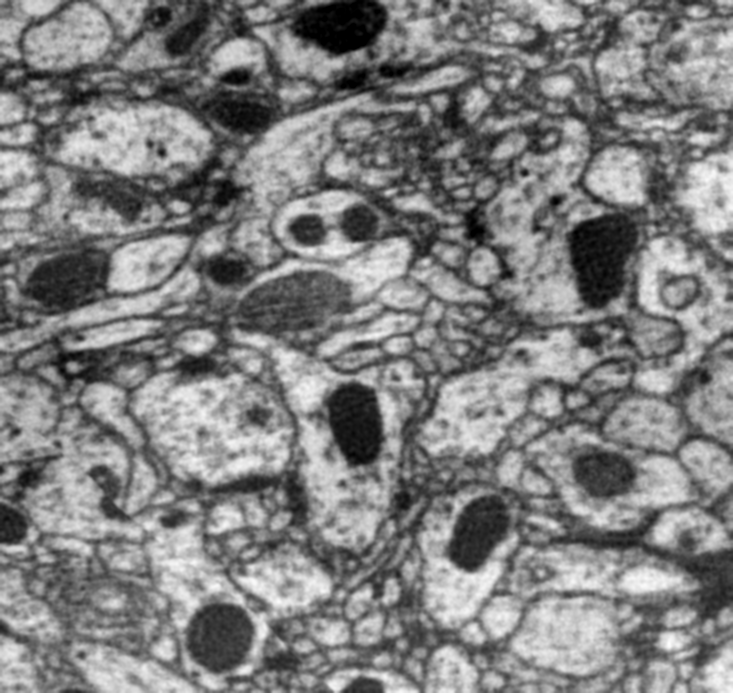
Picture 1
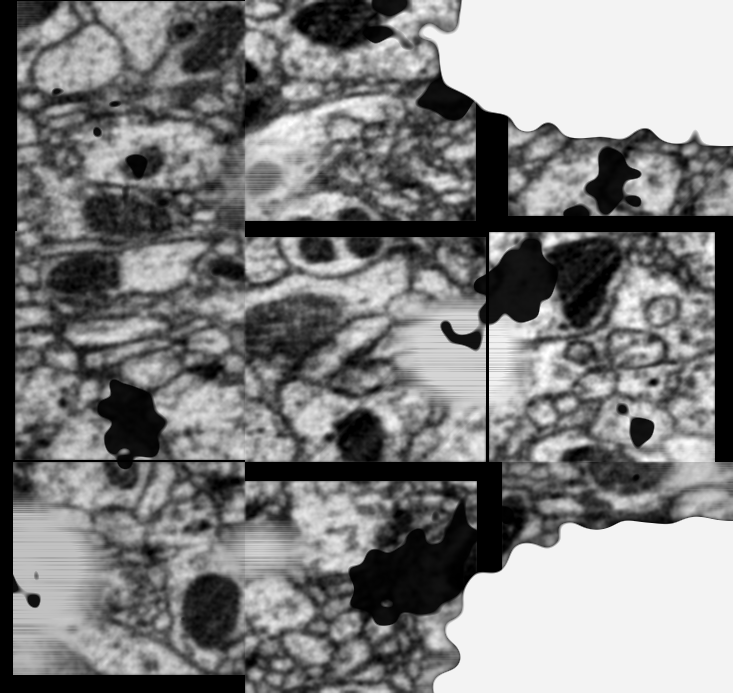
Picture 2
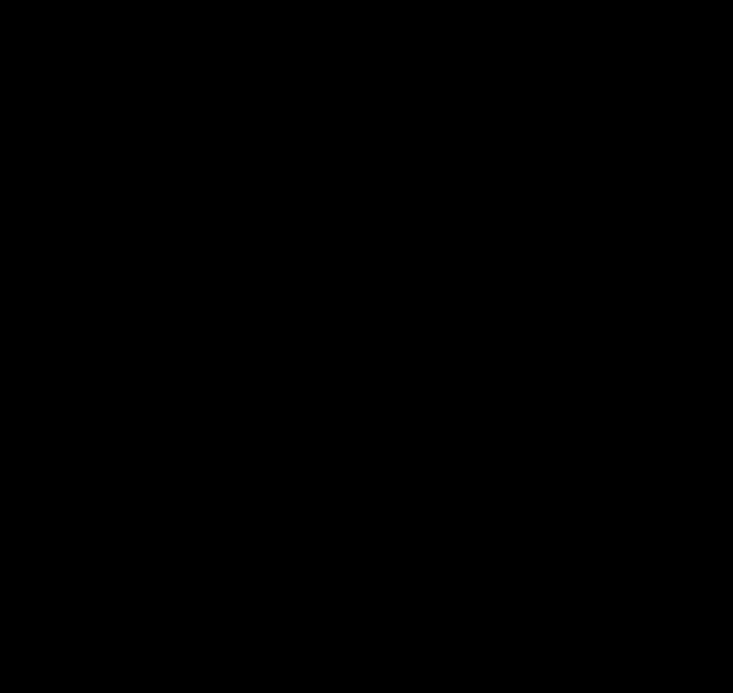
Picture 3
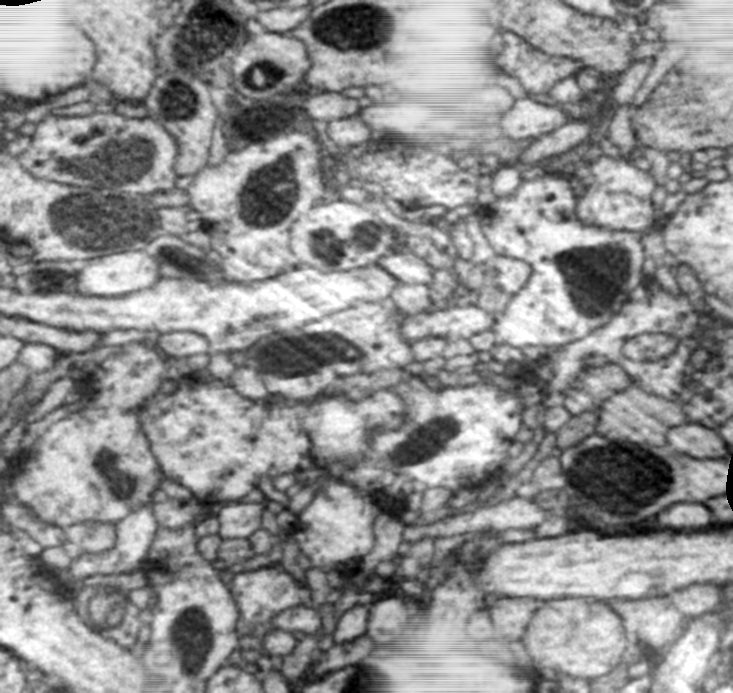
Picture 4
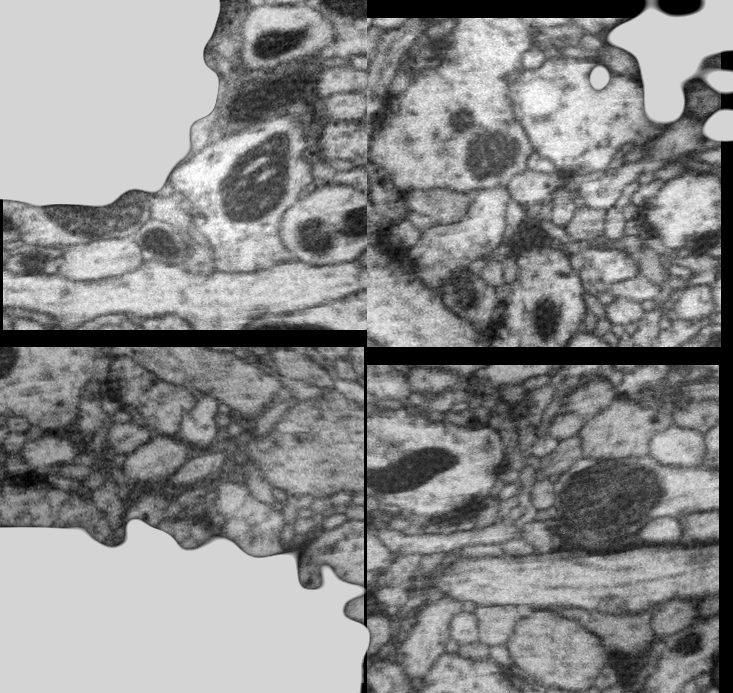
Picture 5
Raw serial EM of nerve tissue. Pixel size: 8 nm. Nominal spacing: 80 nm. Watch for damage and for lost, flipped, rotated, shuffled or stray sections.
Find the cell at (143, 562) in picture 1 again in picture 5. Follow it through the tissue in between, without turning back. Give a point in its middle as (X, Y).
(445, 206)

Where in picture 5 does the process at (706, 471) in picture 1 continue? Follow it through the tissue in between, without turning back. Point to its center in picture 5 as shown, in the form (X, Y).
(674, 446)

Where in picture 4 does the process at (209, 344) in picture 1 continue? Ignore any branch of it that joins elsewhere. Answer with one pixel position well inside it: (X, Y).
(182, 345)

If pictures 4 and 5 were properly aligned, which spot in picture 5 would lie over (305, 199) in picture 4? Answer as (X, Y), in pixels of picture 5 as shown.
(296, 184)

